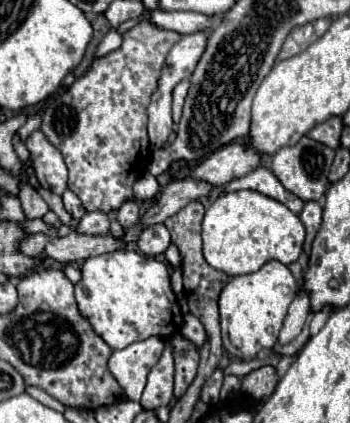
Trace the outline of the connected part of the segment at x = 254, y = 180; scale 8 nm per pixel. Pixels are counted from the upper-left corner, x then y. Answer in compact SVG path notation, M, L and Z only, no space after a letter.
M255 168L253 172L231 180L225 186L225 192L235 192L235 190L257 190L281 204L285 204L293 214L299 214L303 208L303 200L299 200L297 196L291 196L291 192L287 192L283 188L283 184L277 180L277 176L269 170L269 168Z

